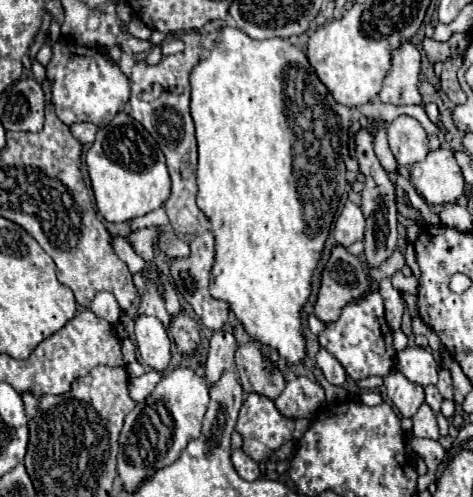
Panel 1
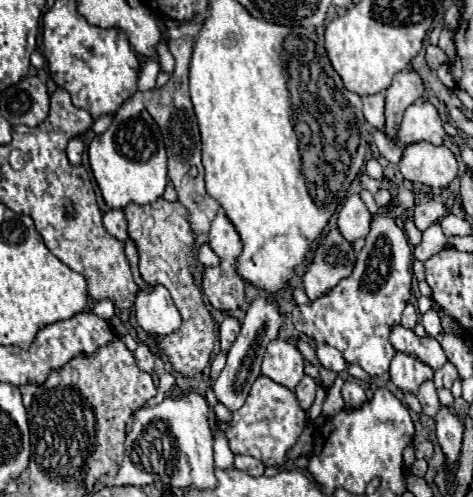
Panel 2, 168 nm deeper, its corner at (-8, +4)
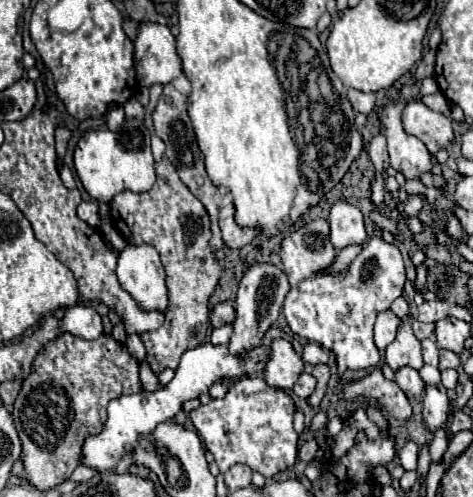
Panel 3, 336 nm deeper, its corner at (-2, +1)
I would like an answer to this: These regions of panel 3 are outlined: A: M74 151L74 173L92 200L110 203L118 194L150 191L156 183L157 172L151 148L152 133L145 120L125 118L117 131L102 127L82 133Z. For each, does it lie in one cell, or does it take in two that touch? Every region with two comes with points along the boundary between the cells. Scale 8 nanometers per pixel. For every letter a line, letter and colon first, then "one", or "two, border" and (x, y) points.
A: one

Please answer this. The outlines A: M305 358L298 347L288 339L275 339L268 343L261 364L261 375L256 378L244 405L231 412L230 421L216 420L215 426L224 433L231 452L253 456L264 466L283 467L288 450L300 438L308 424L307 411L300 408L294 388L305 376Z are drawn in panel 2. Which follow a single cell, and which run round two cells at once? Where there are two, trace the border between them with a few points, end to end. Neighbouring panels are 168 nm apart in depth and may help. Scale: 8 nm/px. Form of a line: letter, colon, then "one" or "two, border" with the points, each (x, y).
A: two, border (261, 375), (263, 374), (273, 379), (292, 391)

